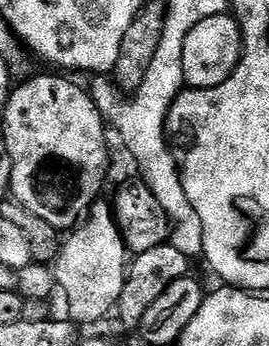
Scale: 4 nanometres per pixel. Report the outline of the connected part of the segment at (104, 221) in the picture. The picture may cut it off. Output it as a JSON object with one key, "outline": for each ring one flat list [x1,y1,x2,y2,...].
{"outline":[[106,200,94,202,85,221,68,234,71,235,66,235,59,258,53,263,58,289,67,297,70,321,76,324,99,322,118,307,129,269,127,241,115,223,112,203]]}

